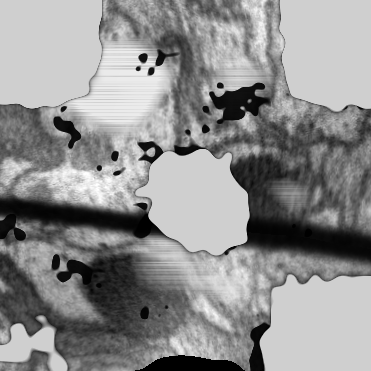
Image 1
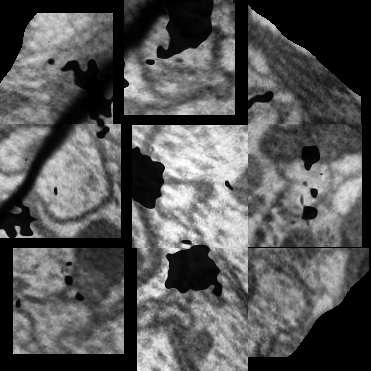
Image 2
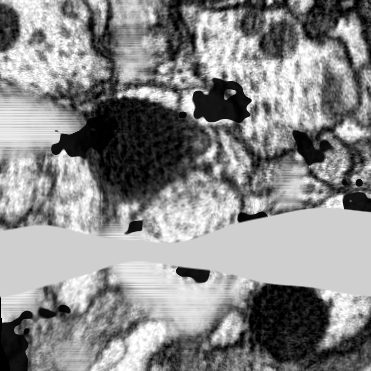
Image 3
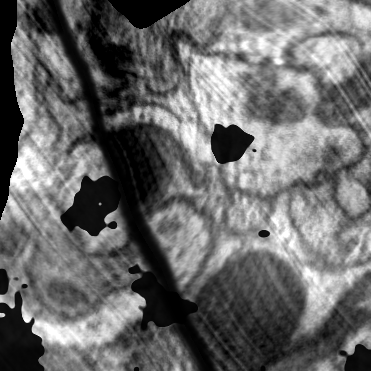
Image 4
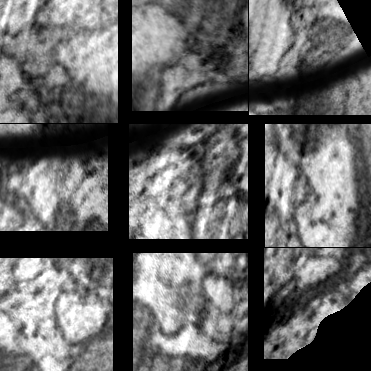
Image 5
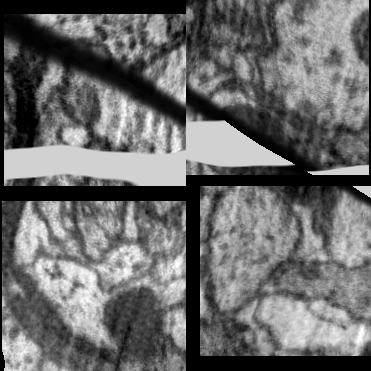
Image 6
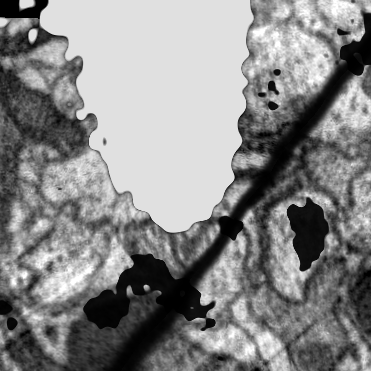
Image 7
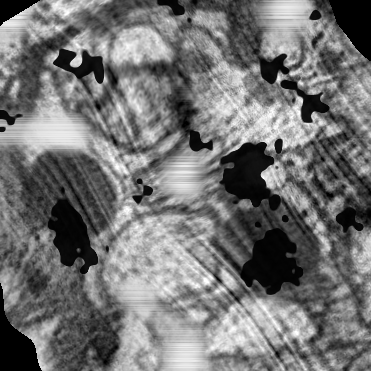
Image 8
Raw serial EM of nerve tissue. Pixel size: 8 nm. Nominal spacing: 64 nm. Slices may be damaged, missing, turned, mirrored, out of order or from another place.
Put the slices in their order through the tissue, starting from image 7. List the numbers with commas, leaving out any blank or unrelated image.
7, 2, 4, 8, 1, 3, 6, 5

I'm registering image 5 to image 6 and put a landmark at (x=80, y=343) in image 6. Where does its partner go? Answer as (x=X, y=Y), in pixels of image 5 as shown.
(x=359, y=175)

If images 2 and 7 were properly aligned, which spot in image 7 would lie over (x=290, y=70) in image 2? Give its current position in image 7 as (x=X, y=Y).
(x=2, y=176)

